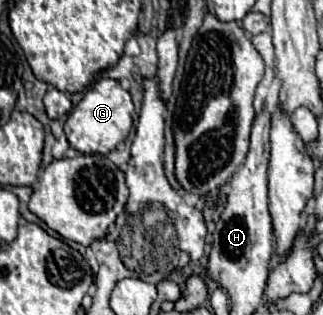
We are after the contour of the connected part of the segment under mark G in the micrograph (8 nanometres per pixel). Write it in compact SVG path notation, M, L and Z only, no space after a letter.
M100 78L94 82L80 104L70 112L64 132L72 148L76 148L82 154L108 154L112 152L120 142L126 140L133 127L133 118L135 106L131 95L124 90L116 80L112 78Z

